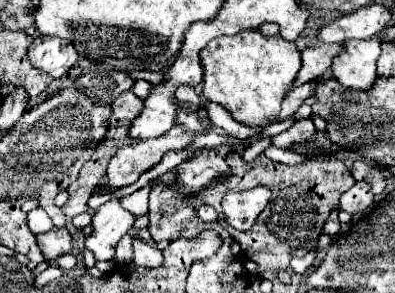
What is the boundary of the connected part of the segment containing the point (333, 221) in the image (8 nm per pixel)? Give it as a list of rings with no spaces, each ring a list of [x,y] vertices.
[[[333,209],[328,217],[324,227],[323,234],[329,234],[331,236],[336,235],[341,229],[341,224],[338,219],[338,209]]]

